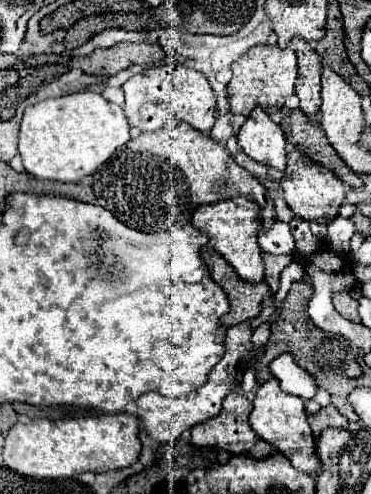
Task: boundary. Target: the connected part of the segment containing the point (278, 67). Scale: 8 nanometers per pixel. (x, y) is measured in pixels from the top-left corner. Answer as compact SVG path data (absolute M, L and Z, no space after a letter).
M255 46L231 64L233 78L227 86L231 98L231 112L249 116L255 106L261 106L267 114L273 114L285 106L285 100L293 96L297 80L297 60L293 50L281 50L279 46Z

